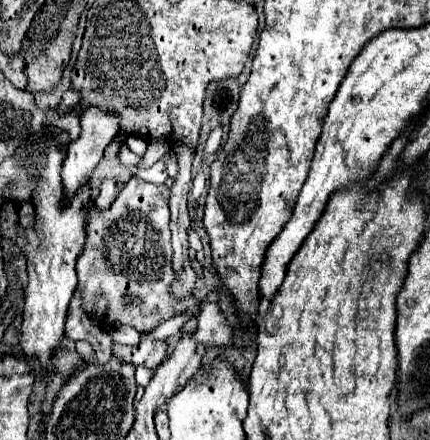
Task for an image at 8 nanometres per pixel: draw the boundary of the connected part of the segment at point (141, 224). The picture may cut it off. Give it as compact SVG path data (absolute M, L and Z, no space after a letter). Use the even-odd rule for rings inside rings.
M130 179L108 209L98 209L94 201L84 205L86 245L76 263L82 307L100 327L120 323L134 327L138 333L148 333L170 317L188 315L198 321L198 329L194 333L198 343L232 345L232 325L216 303L204 303L194 293L184 297L176 297L172 293L178 273L172 267L168 197L170 191L166 185ZM100 297L106 297L108 301L102 317L96 315L96 303Z

